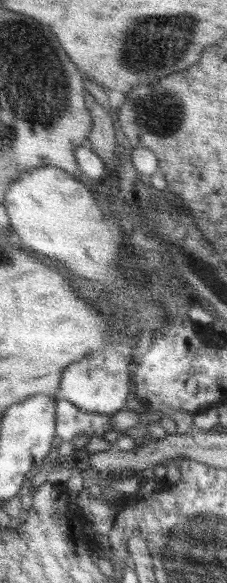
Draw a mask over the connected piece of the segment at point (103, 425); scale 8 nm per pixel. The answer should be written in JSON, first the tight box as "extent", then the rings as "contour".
{"extent":[55,397,113,441],"contour":[[[57,397],[55,414],[55,435],[61,437],[62,441],[74,441],[79,434],[85,434],[88,440],[93,435],[103,438],[107,431],[113,429],[111,415],[79,409],[65,398]]]}

